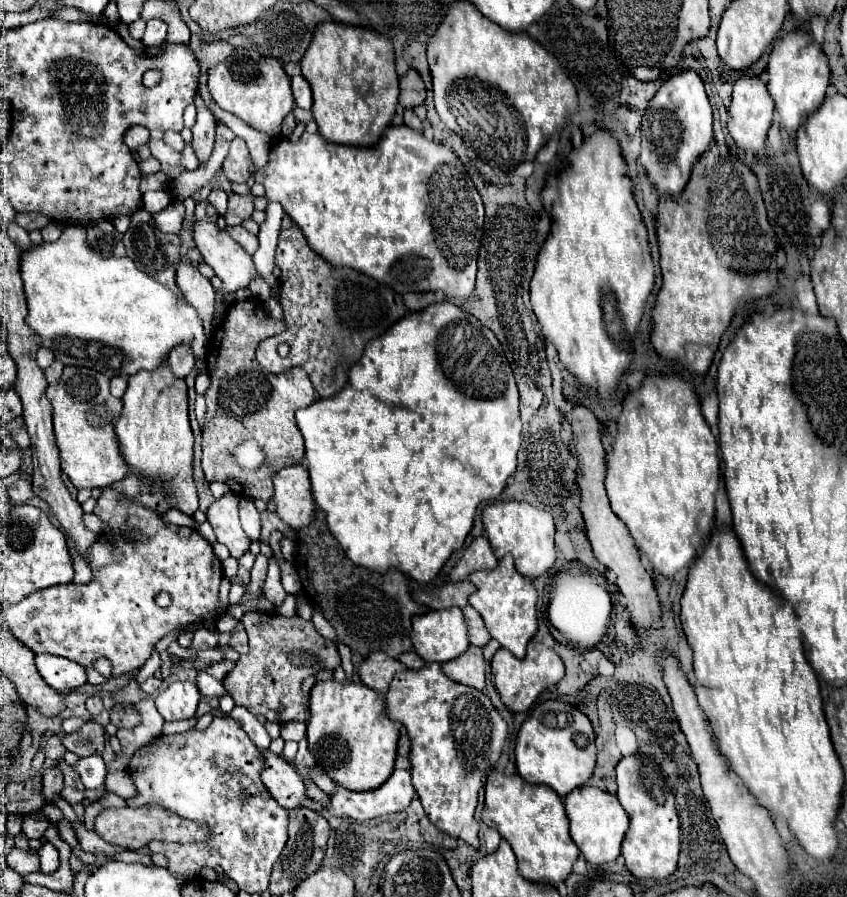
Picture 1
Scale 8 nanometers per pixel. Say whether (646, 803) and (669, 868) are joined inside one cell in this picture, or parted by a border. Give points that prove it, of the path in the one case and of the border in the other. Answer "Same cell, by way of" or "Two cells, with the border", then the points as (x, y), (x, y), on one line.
Same cell, by way of (657, 814), (674, 844)

